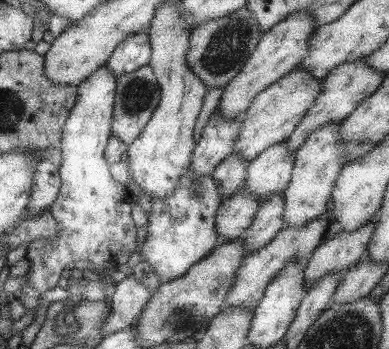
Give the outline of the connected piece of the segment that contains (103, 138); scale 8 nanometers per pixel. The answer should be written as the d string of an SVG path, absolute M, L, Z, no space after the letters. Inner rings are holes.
M103 65L78 89L78 101L66 122L60 145L62 147L61 189L57 199L50 205L50 213L57 221L59 233L53 241L53 269L51 271L29 271L18 299L26 311L39 307L41 295L53 287L69 263L91 261L105 267L121 251L137 249L137 229L131 219L131 196L127 189L115 181L109 173L103 151L113 136L114 102L118 83Z

